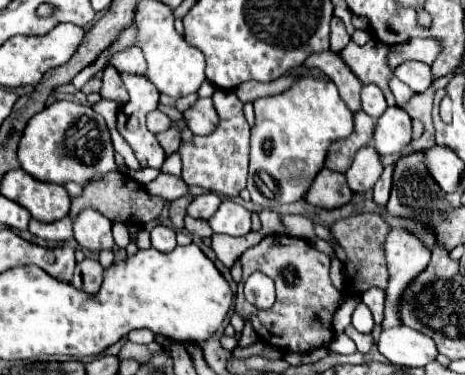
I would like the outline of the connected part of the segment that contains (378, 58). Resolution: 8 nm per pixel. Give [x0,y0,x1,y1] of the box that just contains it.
[341,40,393,106]

